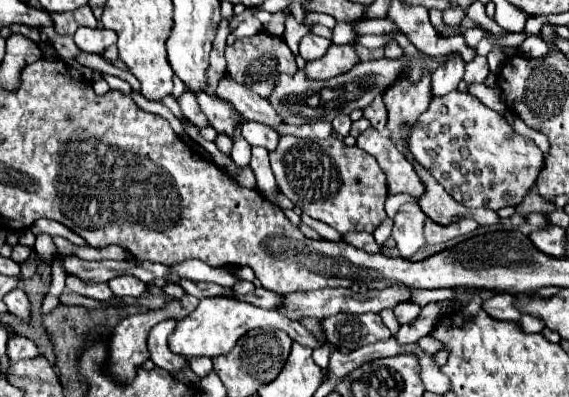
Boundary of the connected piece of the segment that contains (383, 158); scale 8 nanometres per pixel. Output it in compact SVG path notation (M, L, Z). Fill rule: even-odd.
M368 127L368 131L356 139L356 145L362 151L370 153L378 161L378 165L384 169L384 173L388 177L390 195L408 193L416 199L422 195L422 191L424 191L422 181L418 179L410 161L398 151L398 147L394 147L390 137L384 137L374 127Z

